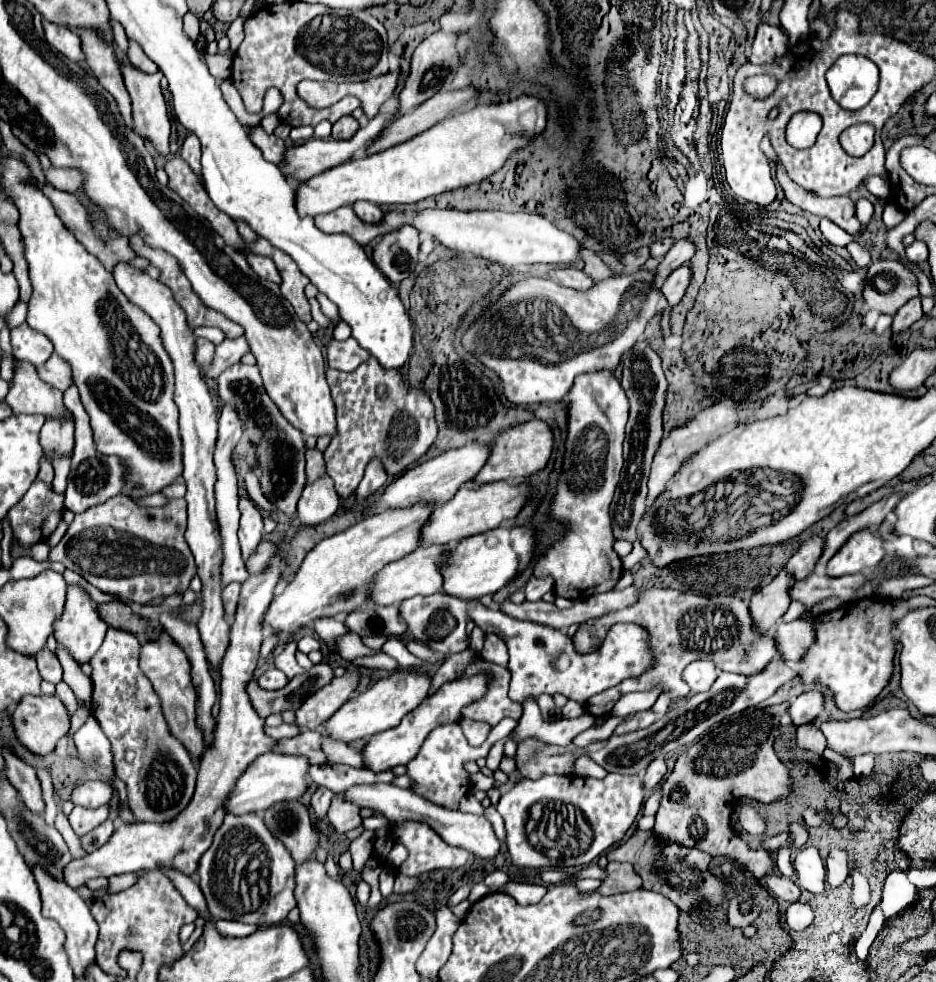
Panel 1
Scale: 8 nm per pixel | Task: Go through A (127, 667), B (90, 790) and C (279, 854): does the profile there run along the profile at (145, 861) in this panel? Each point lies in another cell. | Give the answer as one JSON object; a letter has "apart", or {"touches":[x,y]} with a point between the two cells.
{"A":{"touches":[180,810]},"B":"apart","C":{"touches":[209,845]}}

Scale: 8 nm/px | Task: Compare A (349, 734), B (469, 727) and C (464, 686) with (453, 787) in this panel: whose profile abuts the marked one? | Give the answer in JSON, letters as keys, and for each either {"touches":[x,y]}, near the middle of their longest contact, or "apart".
{"A":"apart","B":{"touches":[467,739]},"C":{"touches":[427,735]}}

